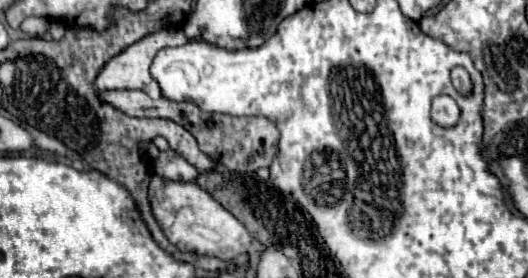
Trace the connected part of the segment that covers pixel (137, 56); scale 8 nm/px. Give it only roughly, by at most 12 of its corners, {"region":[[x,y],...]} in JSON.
{"region":[[160,29],[104,65],[96,89],[140,89],[158,99],[150,77],[158,49],[184,45],[180,29]]}

